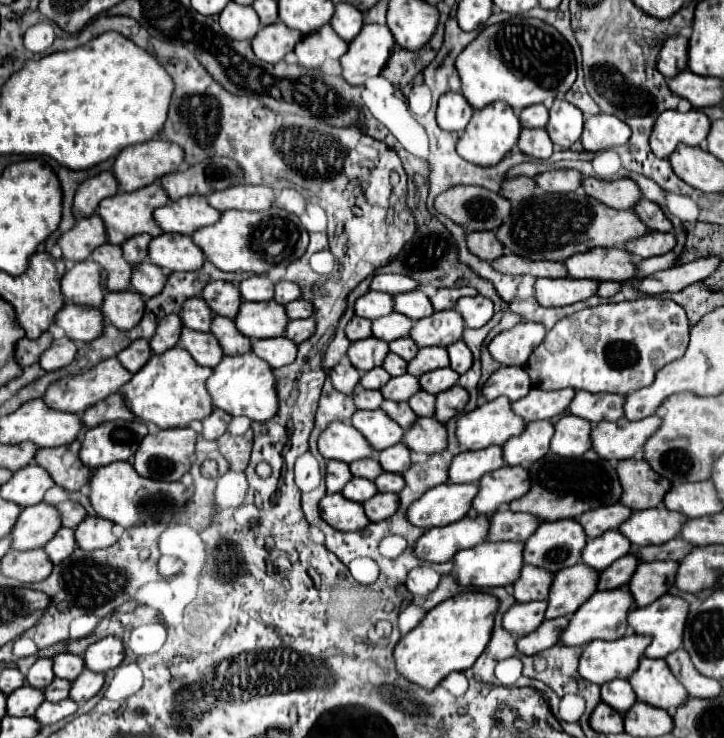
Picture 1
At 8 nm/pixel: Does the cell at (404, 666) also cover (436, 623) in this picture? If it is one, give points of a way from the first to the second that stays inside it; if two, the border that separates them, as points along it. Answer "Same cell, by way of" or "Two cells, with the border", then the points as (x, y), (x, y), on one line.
Same cell, by way of (409, 667)

